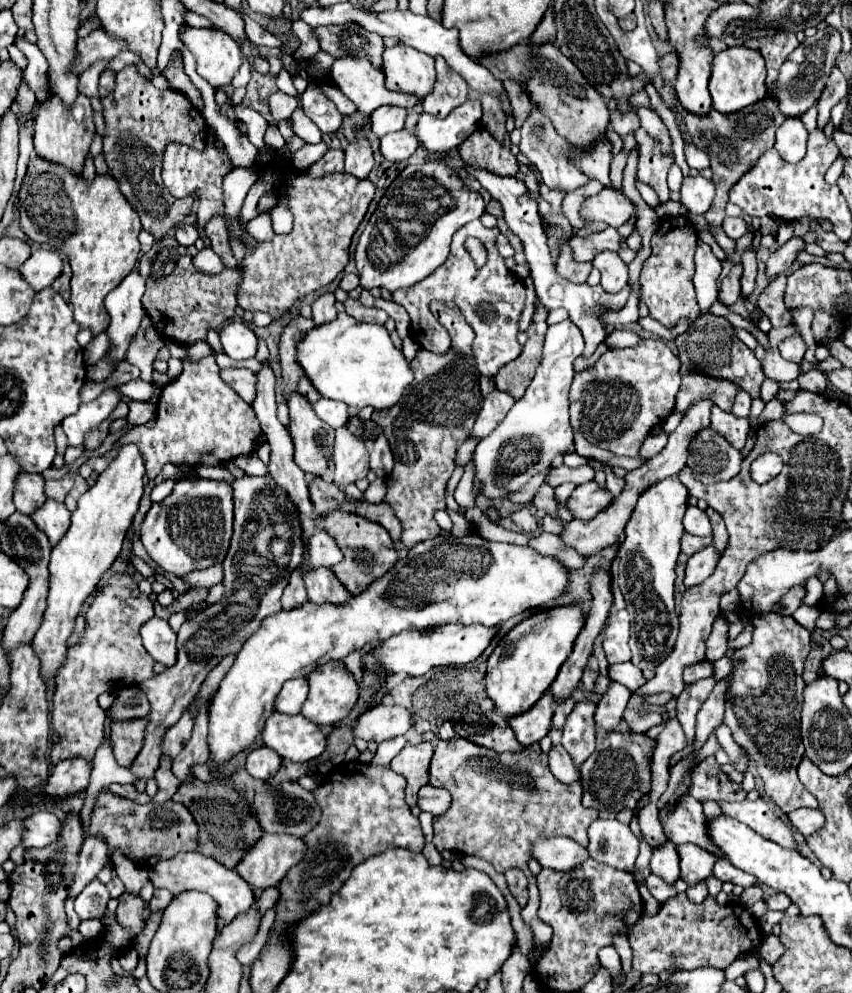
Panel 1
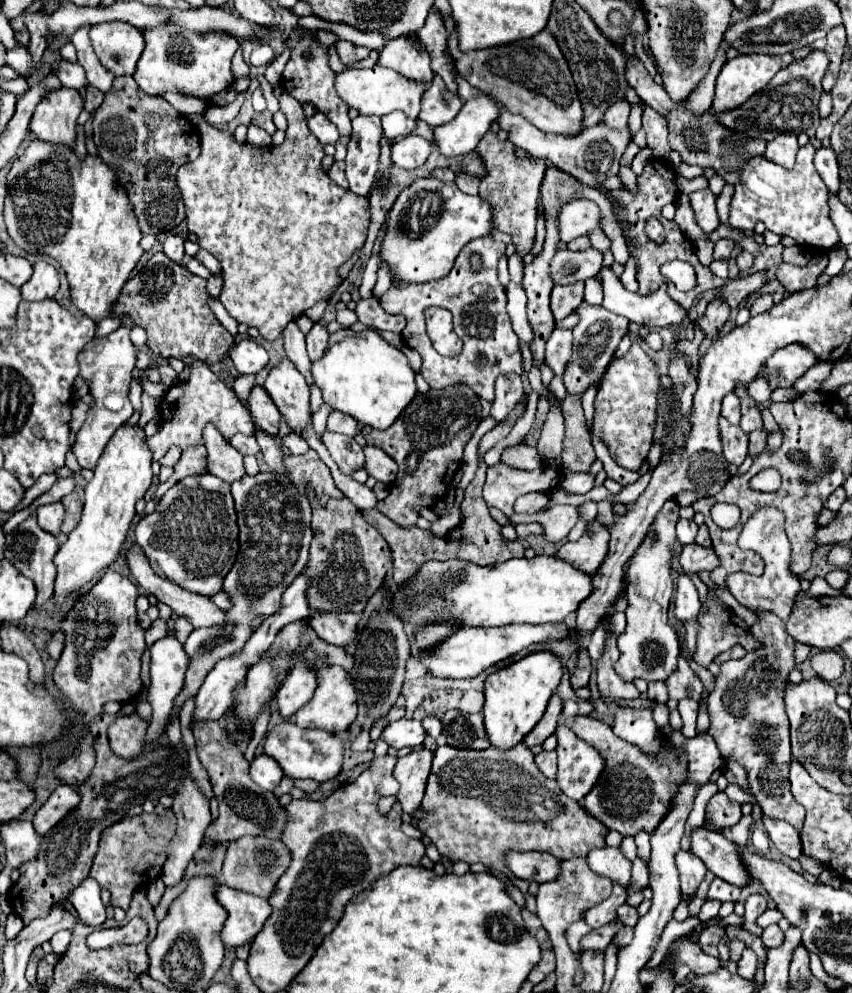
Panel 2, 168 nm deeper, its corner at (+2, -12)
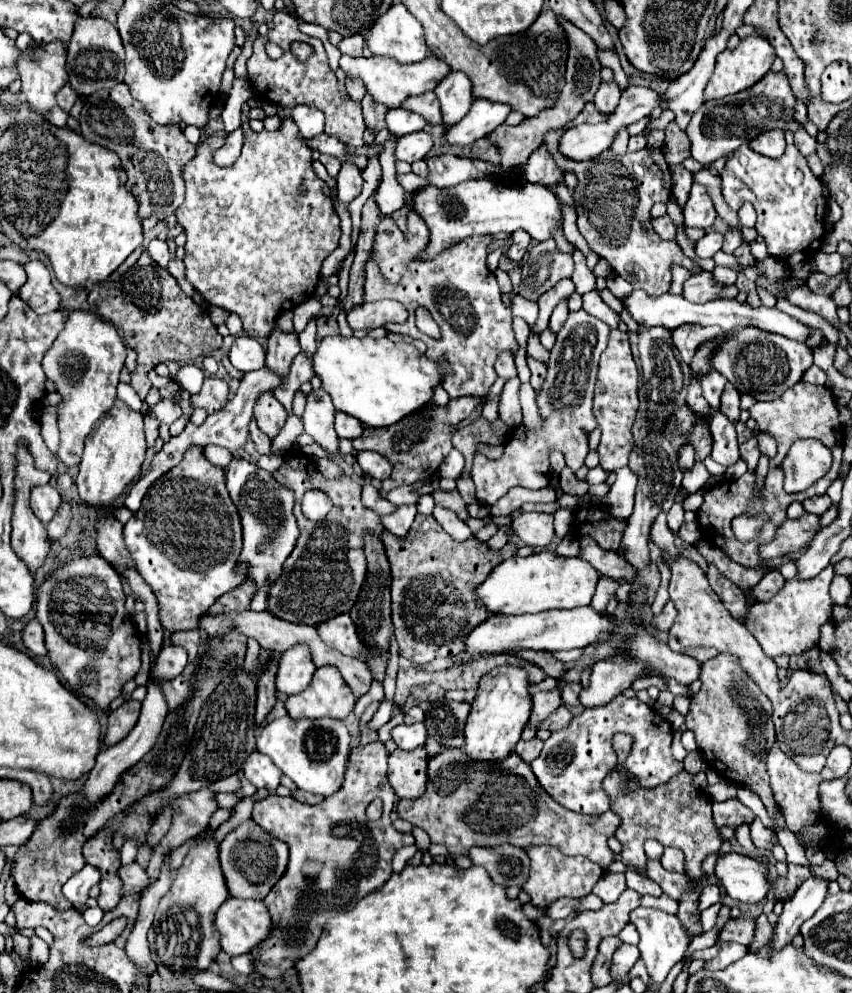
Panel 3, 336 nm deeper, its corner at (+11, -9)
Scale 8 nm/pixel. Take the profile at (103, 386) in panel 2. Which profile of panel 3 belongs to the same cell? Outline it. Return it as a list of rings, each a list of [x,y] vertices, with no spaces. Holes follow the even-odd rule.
[[[72,310],[66,318],[64,330],[58,334],[46,356],[42,358],[44,374],[54,382],[56,392],[62,396],[58,404],[58,428],[60,428],[60,448],[56,458],[64,466],[78,466],[84,440],[94,428],[94,424],[104,416],[106,408],[116,400],[118,374],[126,360],[124,340],[118,336],[118,330],[98,318],[88,310]]]

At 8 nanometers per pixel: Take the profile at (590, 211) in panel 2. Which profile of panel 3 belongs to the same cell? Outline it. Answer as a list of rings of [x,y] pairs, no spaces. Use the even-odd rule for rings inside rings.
[[[468,180],[452,188],[424,188],[414,196],[414,210],[426,220],[430,228],[430,244],[422,258],[434,258],[438,252],[464,240],[468,236],[484,236],[484,234],[500,234],[522,228],[530,234],[532,240],[542,242],[548,240],[550,228],[554,224],[562,224],[560,202],[556,194],[540,184],[516,182],[504,184],[494,180]]]

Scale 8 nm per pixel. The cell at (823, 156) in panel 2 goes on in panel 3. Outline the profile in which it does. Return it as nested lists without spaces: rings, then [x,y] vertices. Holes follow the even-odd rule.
[[[802,126],[802,128],[798,128],[798,130],[794,132],[794,146],[796,146],[804,156],[808,156],[808,154],[816,152],[816,138],[812,138],[812,136],[806,132],[806,128]]]

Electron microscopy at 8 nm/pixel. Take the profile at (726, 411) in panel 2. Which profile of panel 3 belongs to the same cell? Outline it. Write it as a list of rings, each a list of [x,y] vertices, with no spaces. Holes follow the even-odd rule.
[[[708,370],[706,376],[702,376],[702,394],[712,410],[720,406],[720,396],[724,392],[724,386],[726,386],[726,378],[714,370]]]

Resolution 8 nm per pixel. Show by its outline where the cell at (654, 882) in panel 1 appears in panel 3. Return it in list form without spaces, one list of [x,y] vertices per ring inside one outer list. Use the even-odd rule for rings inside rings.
[[[626,871],[625,877],[627,887],[635,890],[641,896],[651,895],[654,897],[659,897],[663,892],[656,882],[636,872]]]

